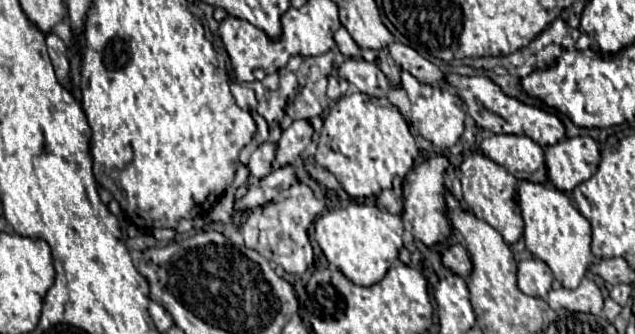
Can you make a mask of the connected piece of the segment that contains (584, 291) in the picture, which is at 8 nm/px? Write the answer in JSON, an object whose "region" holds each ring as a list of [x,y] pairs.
{"region":[[[583,278],[583,282],[575,290],[565,290],[565,288],[551,290],[547,304],[553,310],[565,308],[569,312],[585,312],[597,316],[603,310],[603,296],[601,290],[589,278]]]}

